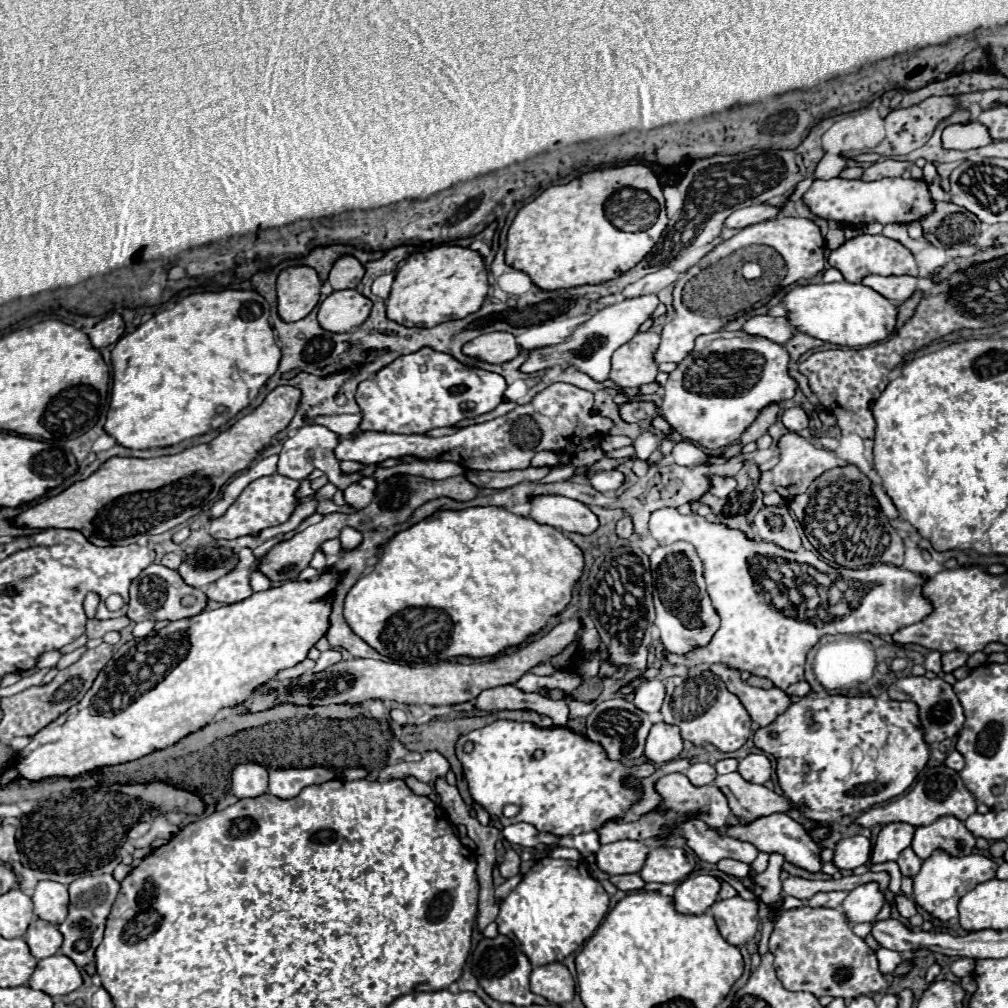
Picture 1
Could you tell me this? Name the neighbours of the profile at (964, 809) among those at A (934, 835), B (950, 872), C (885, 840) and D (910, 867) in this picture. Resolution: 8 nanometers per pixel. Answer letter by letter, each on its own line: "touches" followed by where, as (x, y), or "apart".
A: touches (939, 818)
B: apart
C: touches (902, 822)
D: apart

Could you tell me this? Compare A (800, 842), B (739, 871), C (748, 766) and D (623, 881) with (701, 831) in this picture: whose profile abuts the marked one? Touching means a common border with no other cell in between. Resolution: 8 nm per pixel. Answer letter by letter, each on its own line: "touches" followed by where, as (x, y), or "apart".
A: touches (741, 840)
B: touches (736, 860)
C: apart
D: apart

